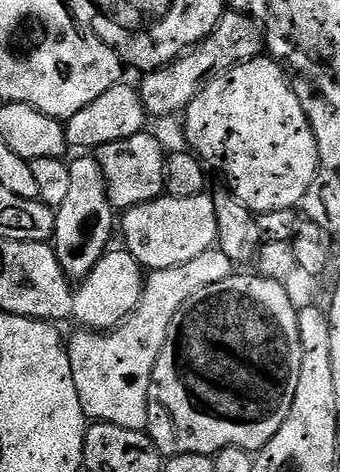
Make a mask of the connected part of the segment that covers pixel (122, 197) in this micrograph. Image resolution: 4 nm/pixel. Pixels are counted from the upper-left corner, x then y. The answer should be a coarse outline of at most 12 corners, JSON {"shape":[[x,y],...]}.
{"shape":[[148,130],[96,148],[114,212],[166,194]]}

